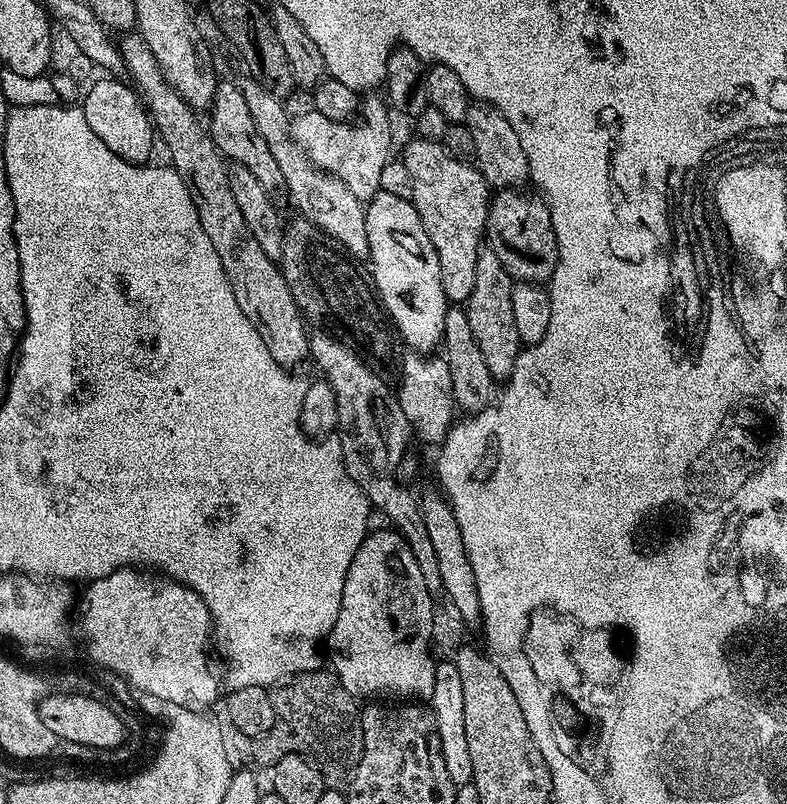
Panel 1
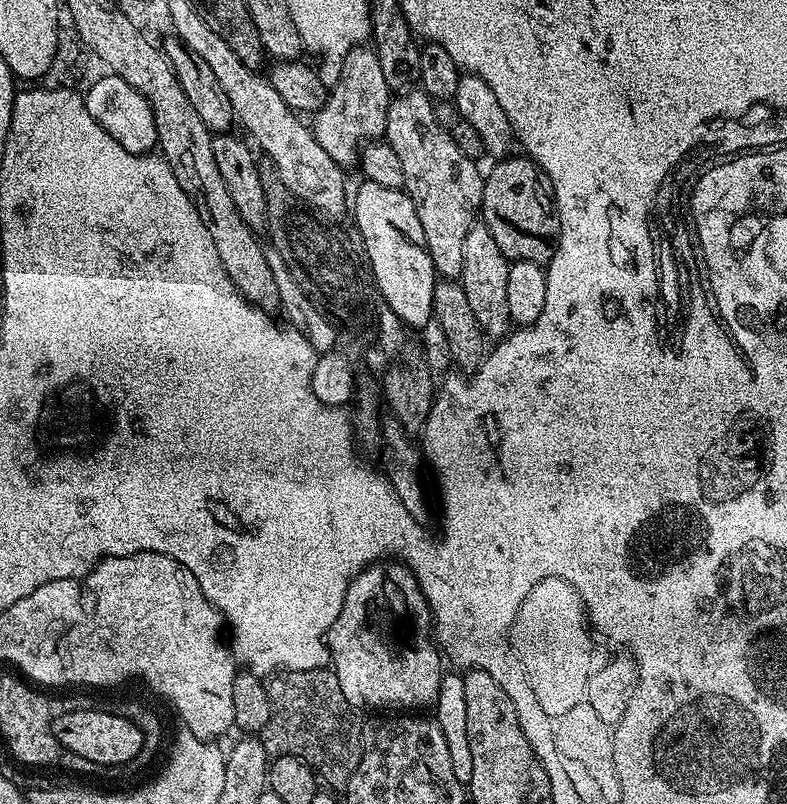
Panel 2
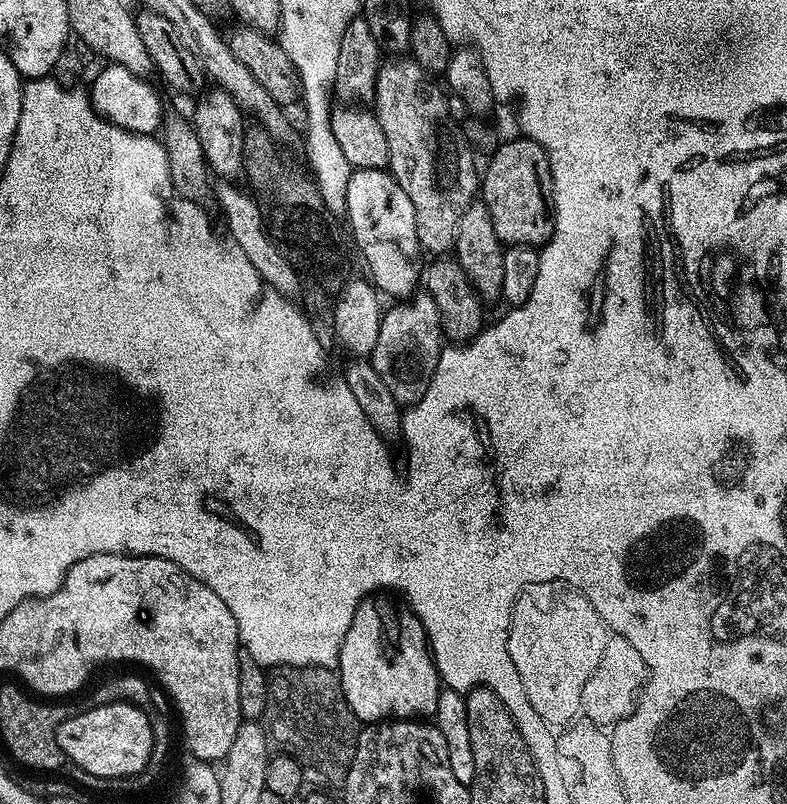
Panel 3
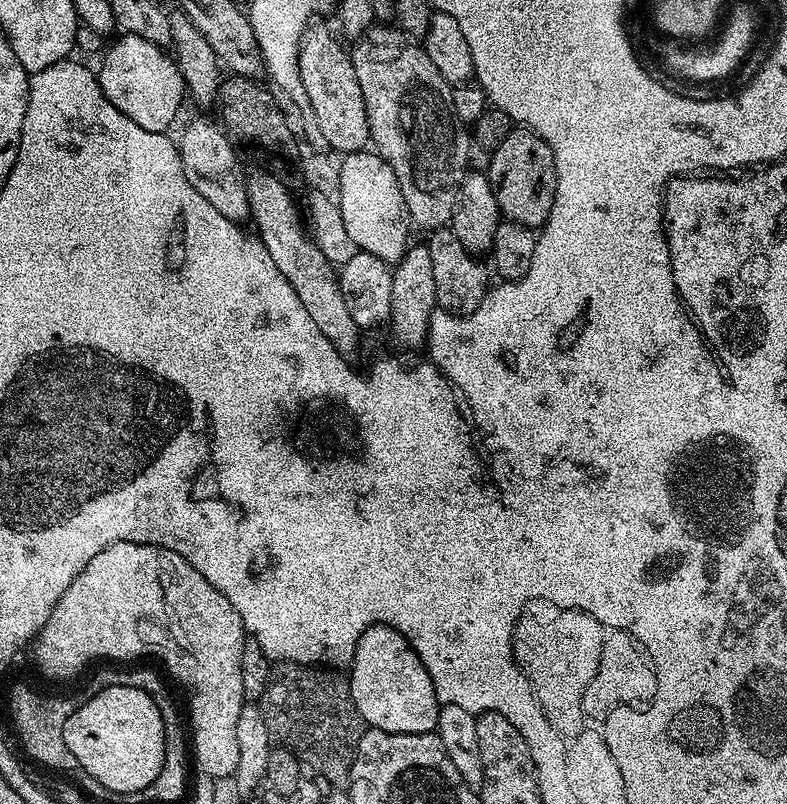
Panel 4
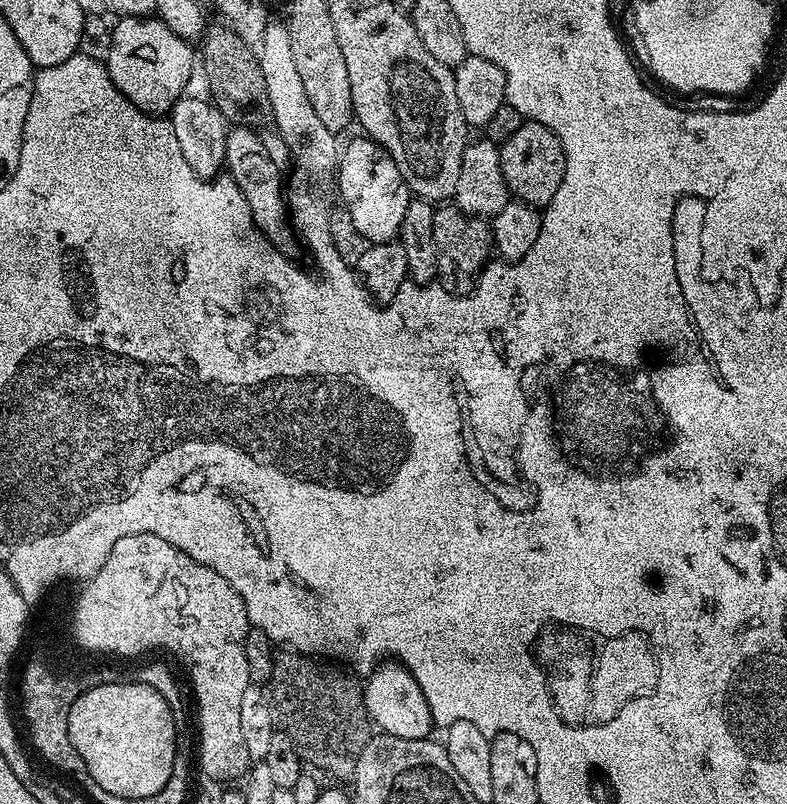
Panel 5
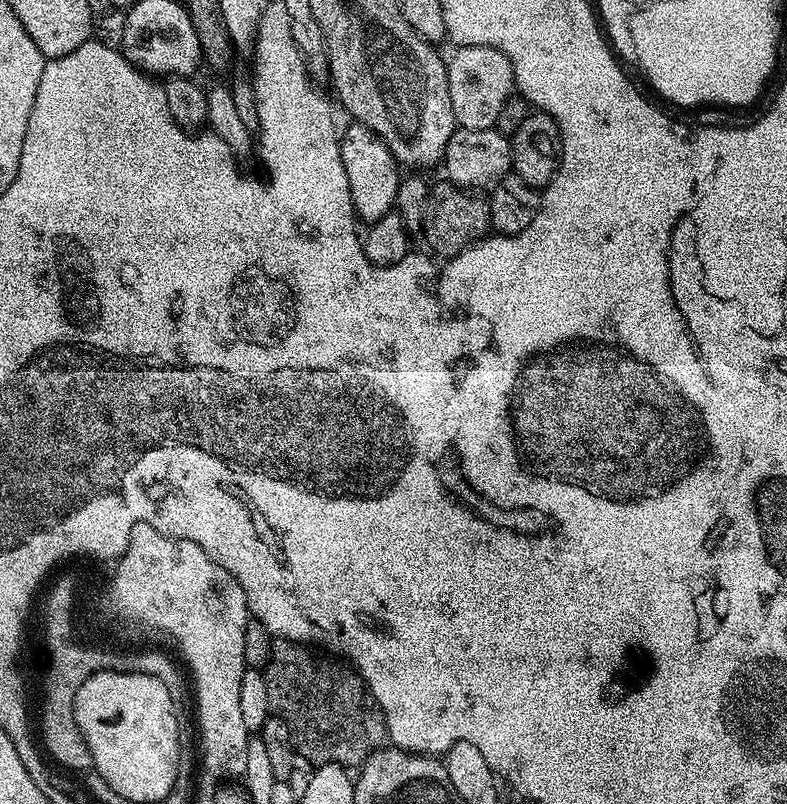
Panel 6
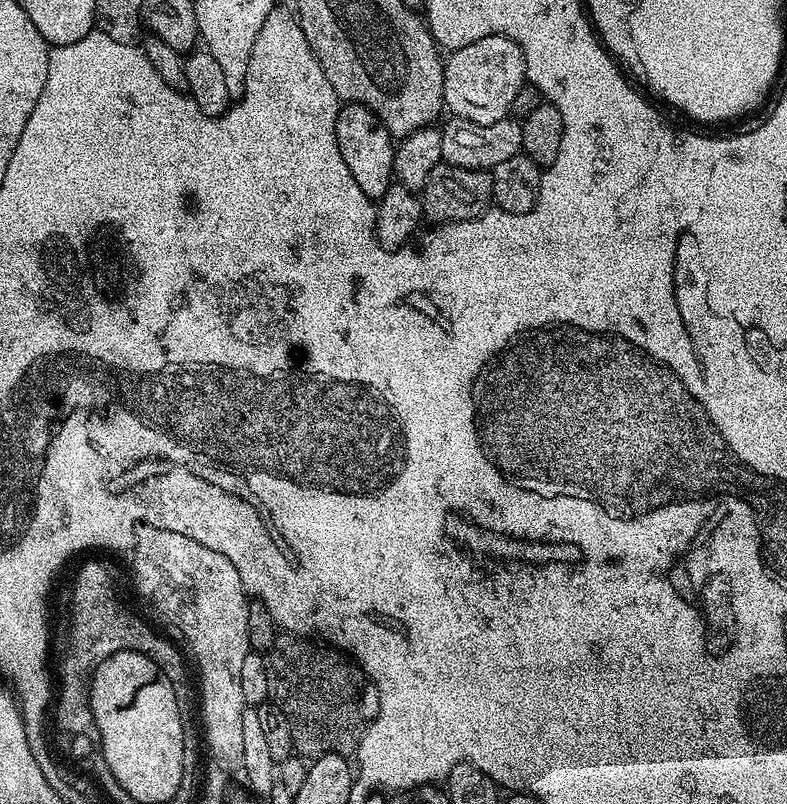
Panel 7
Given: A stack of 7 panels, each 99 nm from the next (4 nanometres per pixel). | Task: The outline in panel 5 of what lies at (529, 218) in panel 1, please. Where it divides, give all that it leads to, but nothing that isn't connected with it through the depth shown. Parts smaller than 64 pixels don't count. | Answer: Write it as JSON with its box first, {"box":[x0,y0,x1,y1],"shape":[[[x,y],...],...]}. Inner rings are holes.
{"box":[499,120,566,208],"shape":[[[524,120],[518,130],[514,130],[514,134],[499,145],[499,149],[502,178],[509,193],[519,203],[528,204],[531,208],[547,208],[554,194],[558,194],[558,186],[562,186],[562,178],[566,174],[566,154],[562,150],[562,142],[558,142],[547,124]]]}

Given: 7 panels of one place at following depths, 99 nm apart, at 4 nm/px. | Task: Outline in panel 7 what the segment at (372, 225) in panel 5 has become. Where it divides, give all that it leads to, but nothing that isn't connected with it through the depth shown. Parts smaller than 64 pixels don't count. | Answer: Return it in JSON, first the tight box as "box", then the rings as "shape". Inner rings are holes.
{"box":[334,103,394,202],"shape":[[[345,103],[334,118],[334,138],[338,142],[340,156],[346,162],[354,182],[374,202],[381,200],[386,190],[394,182],[392,163],[394,162],[394,138],[386,126],[366,106]]]}

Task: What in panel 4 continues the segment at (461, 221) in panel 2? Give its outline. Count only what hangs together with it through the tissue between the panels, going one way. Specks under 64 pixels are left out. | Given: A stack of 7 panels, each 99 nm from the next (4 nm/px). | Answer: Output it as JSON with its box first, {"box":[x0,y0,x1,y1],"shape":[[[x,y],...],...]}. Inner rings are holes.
{"box":[350,27,470,230],"shape":[[[387,27],[369,28],[350,48],[354,74],[358,78],[358,86],[362,86],[362,102],[366,106],[370,144],[388,163],[390,170],[394,170],[398,186],[402,186],[402,198],[406,198],[409,221],[415,227],[417,224],[420,228],[435,230],[445,227],[456,209],[460,187],[470,168],[470,136],[452,108],[453,85],[445,82],[434,62],[430,62],[430,54],[426,54],[423,46],[403,32],[387,32],[384,28]]]}

